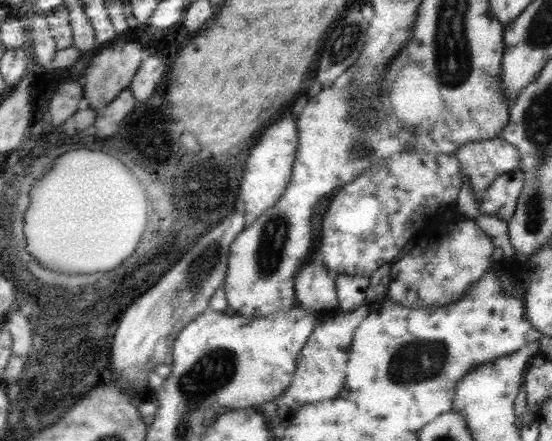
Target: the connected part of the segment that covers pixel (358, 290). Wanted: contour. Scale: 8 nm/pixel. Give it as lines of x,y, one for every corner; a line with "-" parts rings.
336,274
335,285
337,299
339,300
338,312
349,313
366,304
366,288
369,279
358,275

